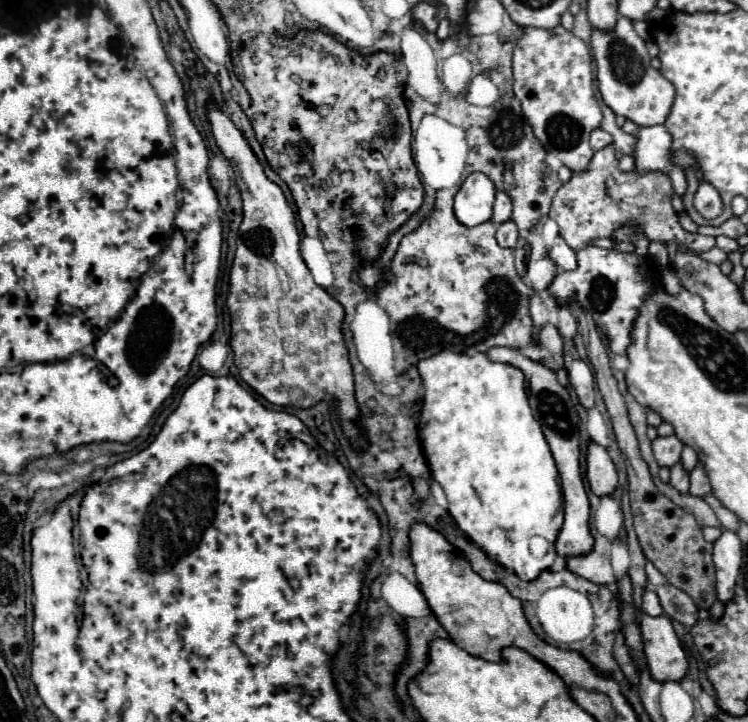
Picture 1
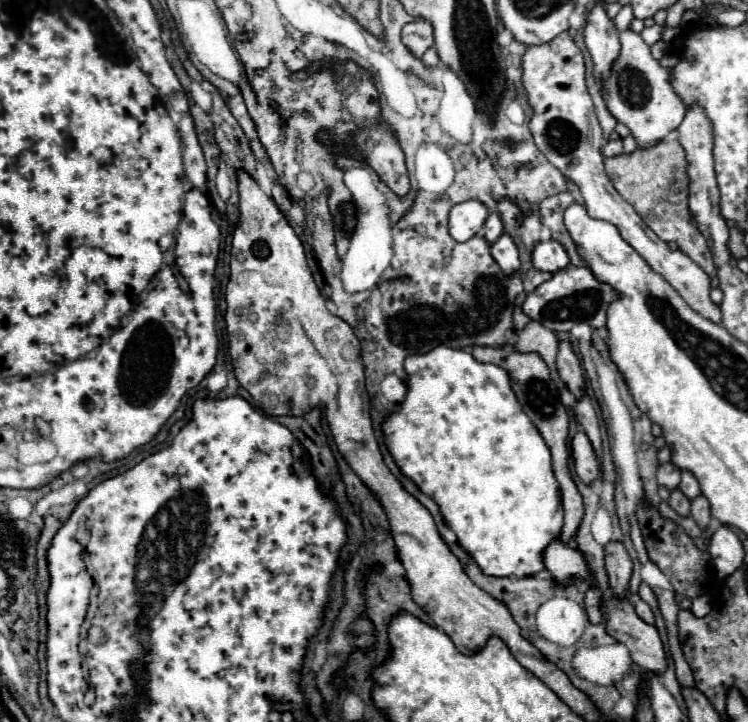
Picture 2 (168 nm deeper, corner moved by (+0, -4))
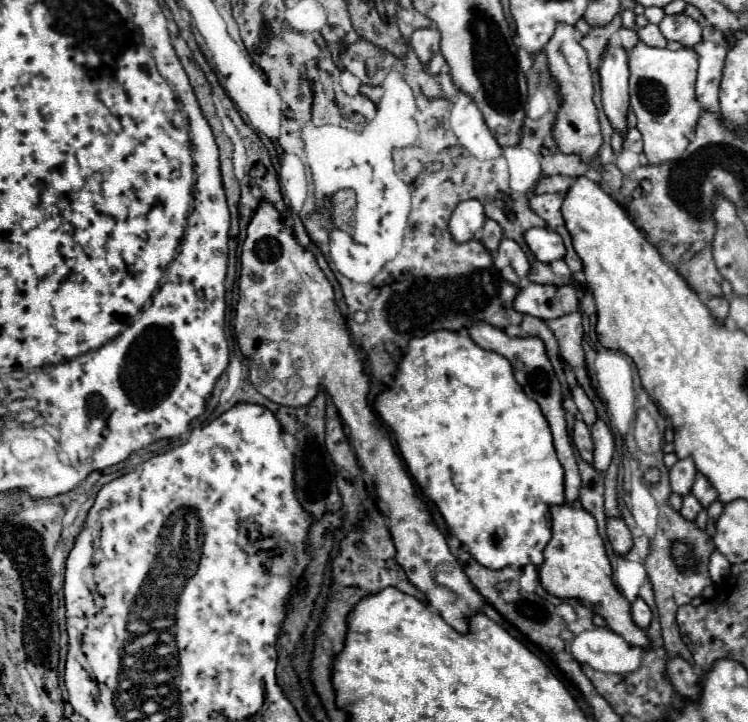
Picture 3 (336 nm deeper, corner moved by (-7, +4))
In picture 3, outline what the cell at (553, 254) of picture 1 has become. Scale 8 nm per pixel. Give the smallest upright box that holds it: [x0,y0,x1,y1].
[523,228,565,264]

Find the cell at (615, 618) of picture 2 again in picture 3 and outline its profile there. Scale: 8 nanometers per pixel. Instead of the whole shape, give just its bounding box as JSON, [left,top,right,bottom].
[539,502,649,648]

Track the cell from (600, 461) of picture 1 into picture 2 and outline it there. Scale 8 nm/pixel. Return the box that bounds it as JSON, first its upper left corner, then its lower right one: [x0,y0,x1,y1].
[572,430,600,486]

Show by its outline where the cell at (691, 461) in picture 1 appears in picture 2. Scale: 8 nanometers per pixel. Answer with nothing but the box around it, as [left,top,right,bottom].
[678,470,700,498]

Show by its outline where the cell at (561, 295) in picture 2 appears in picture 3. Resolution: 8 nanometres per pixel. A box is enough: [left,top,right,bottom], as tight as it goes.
[513,282,581,320]

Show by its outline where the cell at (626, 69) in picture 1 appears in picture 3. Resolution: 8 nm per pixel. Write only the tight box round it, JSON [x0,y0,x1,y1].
[629,42,703,166]

